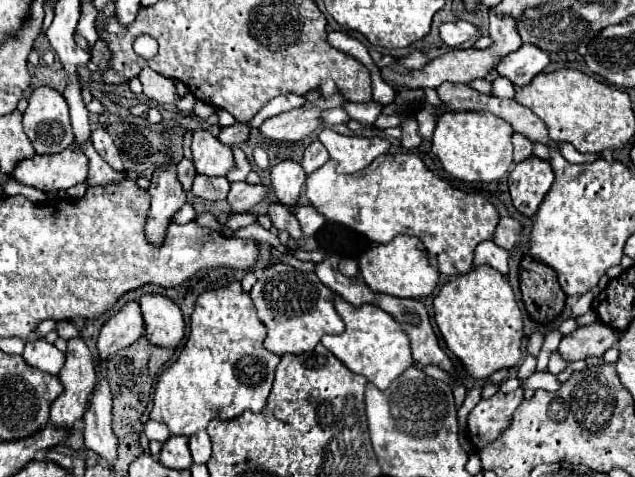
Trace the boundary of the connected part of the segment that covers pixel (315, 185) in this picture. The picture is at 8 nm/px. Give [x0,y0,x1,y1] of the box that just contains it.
[306,153,500,277]

